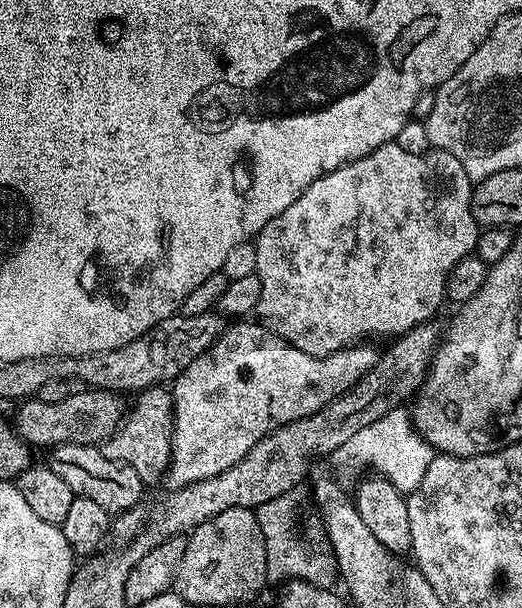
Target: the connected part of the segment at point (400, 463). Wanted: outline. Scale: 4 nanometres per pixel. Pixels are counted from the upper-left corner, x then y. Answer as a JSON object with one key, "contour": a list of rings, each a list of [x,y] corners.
{"contour":[[[404,408],[386,412],[386,416],[378,416],[378,420],[354,432],[354,436],[350,436],[350,440],[346,440],[346,444],[342,444],[342,448],[334,455],[335,461],[345,462],[348,466],[373,466],[380,473],[377,475],[383,476],[390,484],[394,484],[394,488],[398,488],[405,496],[411,494],[414,488],[418,488],[418,484],[422,484],[422,476],[426,476],[426,468],[431,464],[433,457],[432,445],[416,433],[416,428],[412,425],[411,413]]]}

